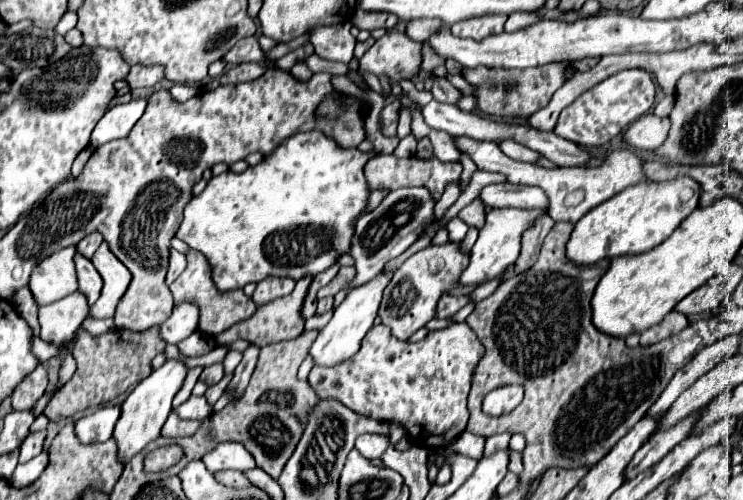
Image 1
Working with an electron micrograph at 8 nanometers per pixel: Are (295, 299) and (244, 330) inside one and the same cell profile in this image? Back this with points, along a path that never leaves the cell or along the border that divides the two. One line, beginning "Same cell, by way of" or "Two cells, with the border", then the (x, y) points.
Same cell, by way of (244, 327)

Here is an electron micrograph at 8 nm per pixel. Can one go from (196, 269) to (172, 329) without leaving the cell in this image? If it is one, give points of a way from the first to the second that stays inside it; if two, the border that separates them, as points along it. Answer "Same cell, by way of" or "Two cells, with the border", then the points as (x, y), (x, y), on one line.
Two cells, with the border (173, 306), (178, 306), (184, 303), (191, 303), (192, 305), (198, 307), (199, 321), (197, 332)

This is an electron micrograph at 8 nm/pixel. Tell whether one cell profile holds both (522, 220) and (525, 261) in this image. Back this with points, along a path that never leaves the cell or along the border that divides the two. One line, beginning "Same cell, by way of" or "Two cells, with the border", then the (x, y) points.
Two cells, with the border (514, 264), (518, 260), (521, 251), (523, 234), (528, 229), (534, 228), (538, 219), (547, 213)

